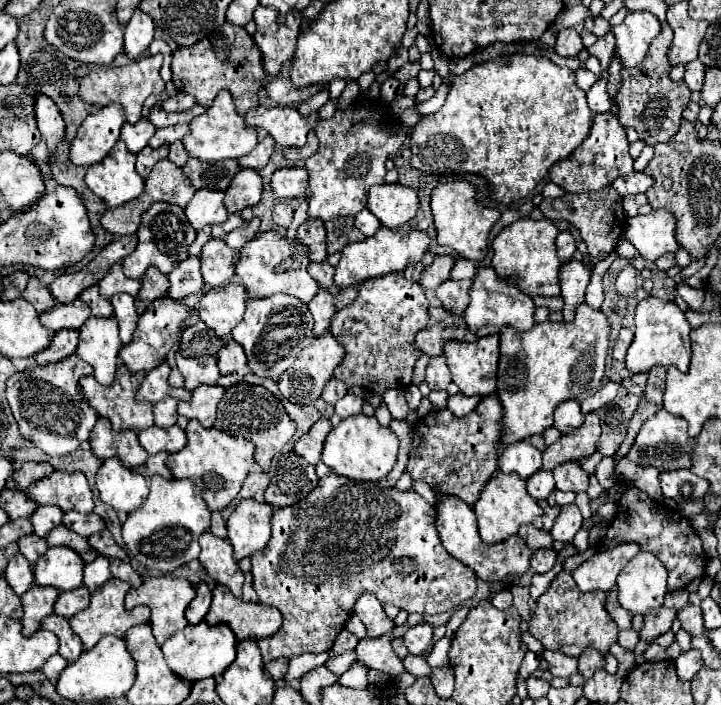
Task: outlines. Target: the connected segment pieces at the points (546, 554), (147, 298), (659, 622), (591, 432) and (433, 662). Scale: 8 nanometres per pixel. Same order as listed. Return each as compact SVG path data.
M539 548L531 556L531 568L537 570L537 574L549 572L557 562L557 552L553 548Z
M149 268L149 270L143 274L143 278L141 278L141 290L139 290L137 298L135 298L137 312L143 314L145 308L147 308L153 300L165 296L167 292L169 292L169 280L167 280L167 276L161 274L157 268Z
M667 606L657 608L657 612L645 614L645 626L639 632L641 640L653 640L655 636L665 634L667 630L671 630L671 624L673 624L675 616L677 616L677 610L675 608L667 608Z
M589 412L585 416L585 422L577 430L573 430L571 434L563 434L557 442L547 446L547 450L543 452L543 468L553 470L563 462L591 456L595 452L599 436L601 436L599 416L597 412Z
M443 636L431 650L431 654L427 656L427 664L431 668L443 668L443 666L449 666L449 660L447 660L447 650L449 650L449 642L451 638L449 636Z

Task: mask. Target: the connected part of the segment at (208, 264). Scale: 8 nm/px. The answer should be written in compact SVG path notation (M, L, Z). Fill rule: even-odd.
M211 238L201 252L201 274L207 286L219 288L227 286L235 276L235 264L239 260L239 252L229 248L225 240Z

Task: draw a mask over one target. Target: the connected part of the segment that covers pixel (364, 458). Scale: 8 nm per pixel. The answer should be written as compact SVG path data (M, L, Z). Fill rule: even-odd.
M347 392L335 404L335 416L339 416L341 422L329 432L321 460L339 476L347 476L351 480L375 482L375 480L385 478L393 470L393 466L397 462L399 440L397 440L395 432L389 426L381 426L375 416L359 414L361 404L363 404L363 398L359 398L351 392Z

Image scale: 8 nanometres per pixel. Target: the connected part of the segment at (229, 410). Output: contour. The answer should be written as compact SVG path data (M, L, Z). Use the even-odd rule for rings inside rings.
M239 382L235 386L225 388L225 396L221 398L219 404L219 412L217 412L217 420L215 420L215 428L221 432L227 432L231 436L241 436L247 438L255 444L255 462L263 468L269 470L271 460L277 452L281 452L281 448L291 440L291 436L295 434L295 422L289 418L289 414L285 412L281 400L277 396L273 396L267 388L263 386L255 386L255 384L247 384L247 382Z

